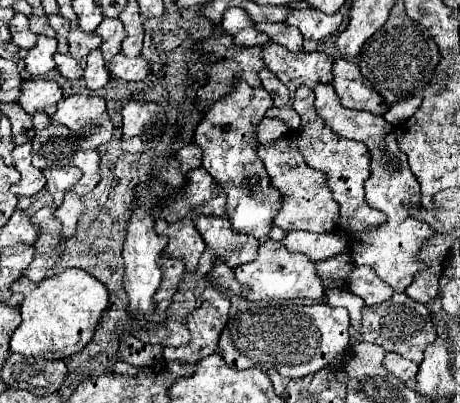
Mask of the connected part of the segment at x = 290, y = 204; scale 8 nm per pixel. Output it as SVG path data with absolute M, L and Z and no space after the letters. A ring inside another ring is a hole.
M282 136L272 144L258 146L258 158L264 162L270 184L282 194L282 208L274 218L274 224L282 230L306 230L306 232L334 232L338 228L338 202L332 198L326 184L326 174L308 168L302 160L292 136Z

